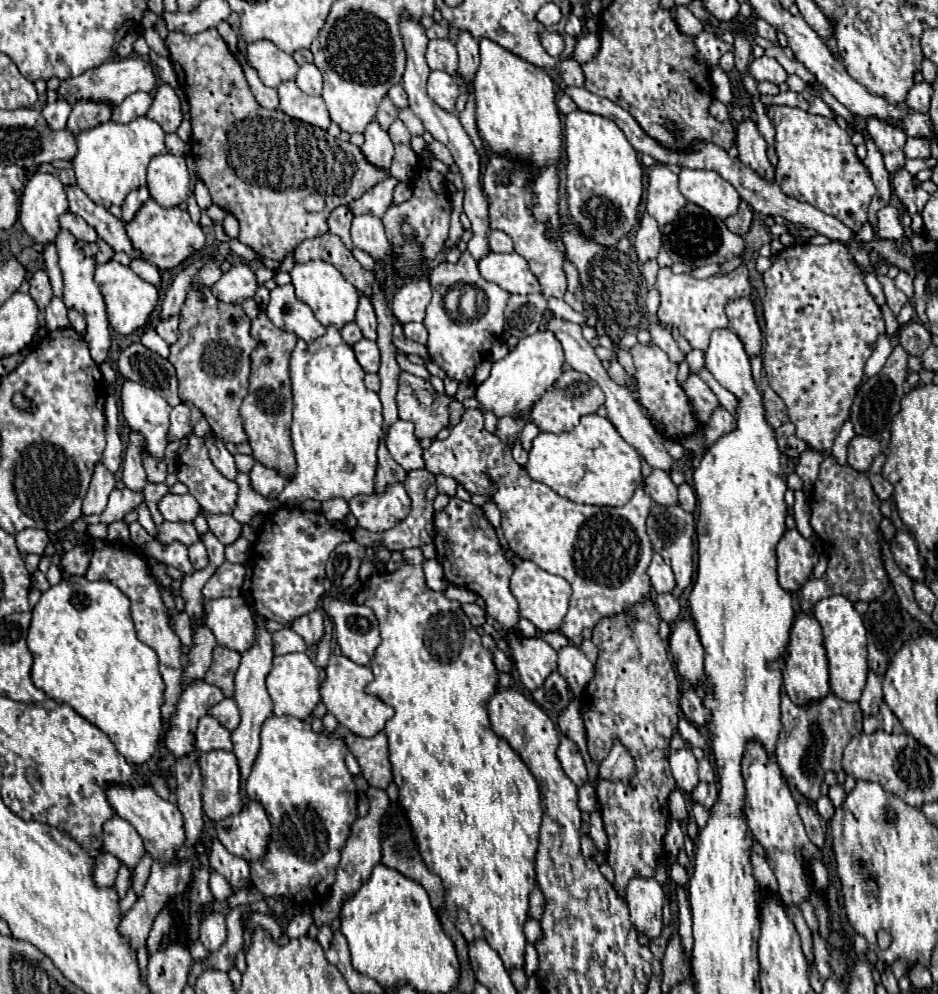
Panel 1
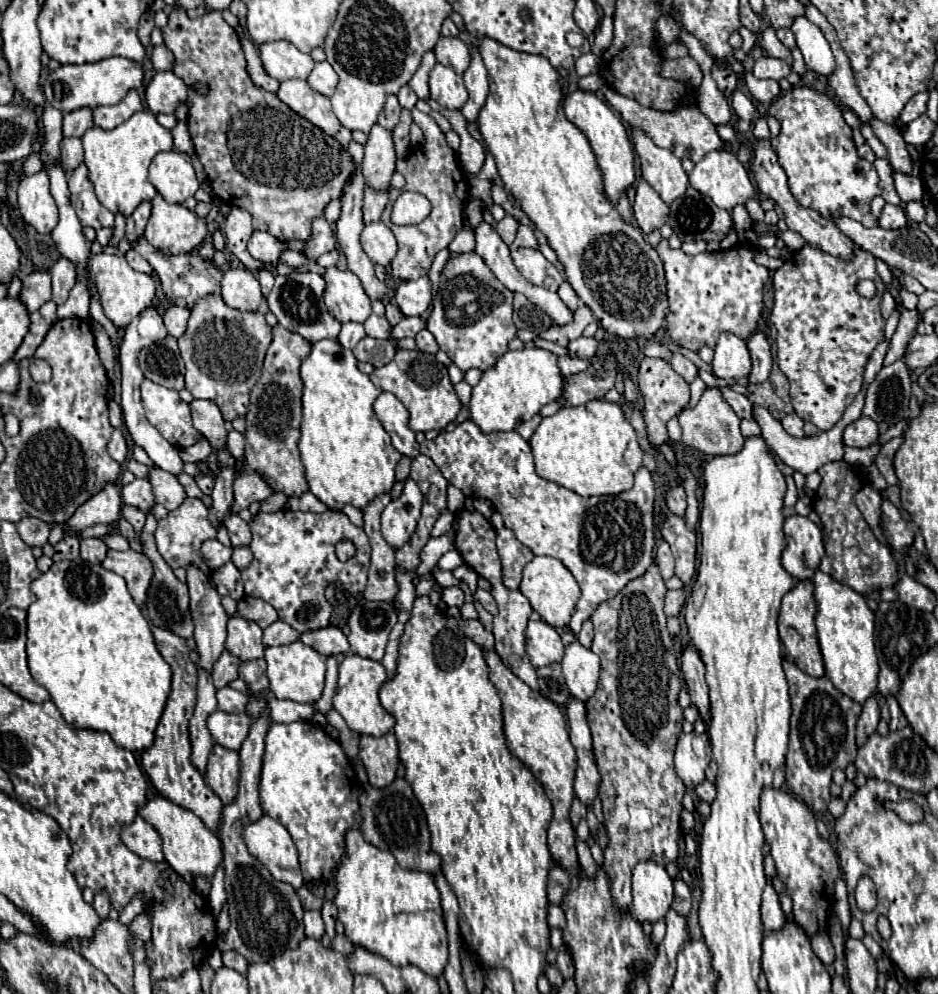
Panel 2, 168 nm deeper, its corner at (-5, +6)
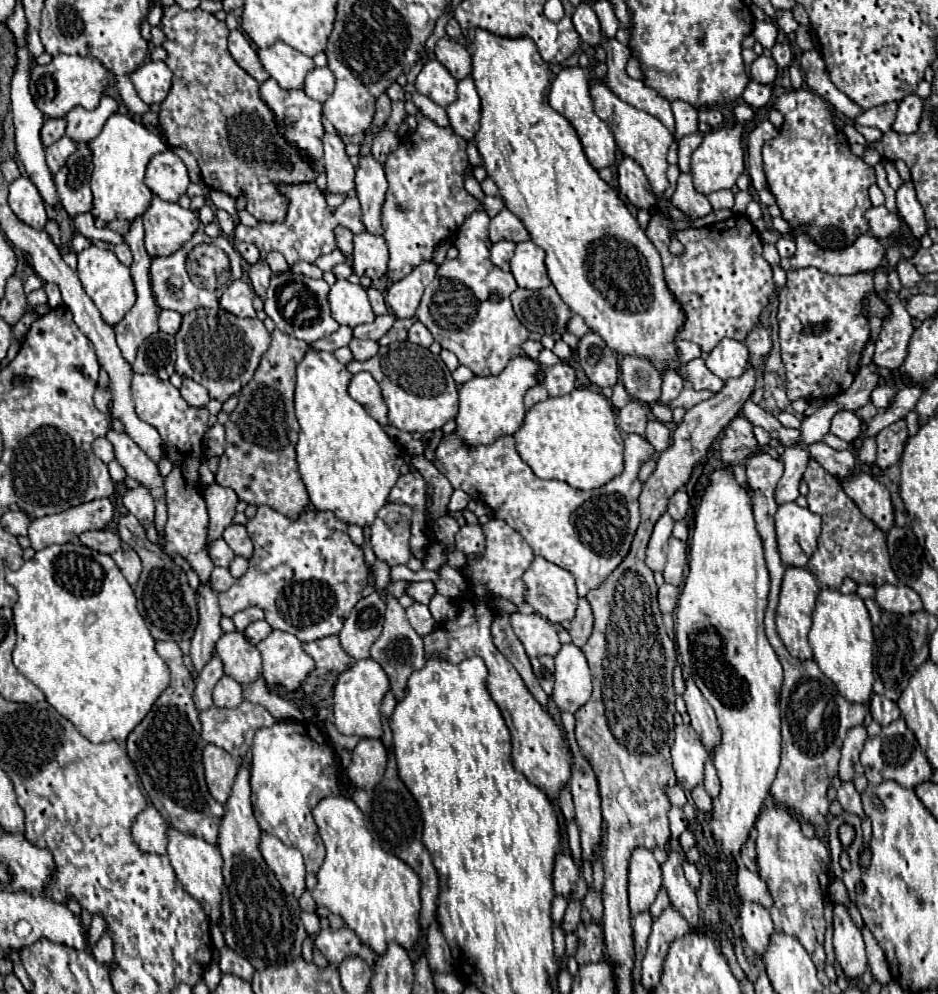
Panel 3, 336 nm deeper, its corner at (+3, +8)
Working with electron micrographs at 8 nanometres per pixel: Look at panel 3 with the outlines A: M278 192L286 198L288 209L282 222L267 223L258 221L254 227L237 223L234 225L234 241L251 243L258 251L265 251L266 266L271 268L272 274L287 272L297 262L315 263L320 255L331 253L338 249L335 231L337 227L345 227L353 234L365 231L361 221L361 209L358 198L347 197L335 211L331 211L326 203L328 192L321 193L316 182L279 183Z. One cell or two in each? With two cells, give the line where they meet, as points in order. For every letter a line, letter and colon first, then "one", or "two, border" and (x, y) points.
A: two, border (268, 254), (271, 251), (277, 251), (290, 266)

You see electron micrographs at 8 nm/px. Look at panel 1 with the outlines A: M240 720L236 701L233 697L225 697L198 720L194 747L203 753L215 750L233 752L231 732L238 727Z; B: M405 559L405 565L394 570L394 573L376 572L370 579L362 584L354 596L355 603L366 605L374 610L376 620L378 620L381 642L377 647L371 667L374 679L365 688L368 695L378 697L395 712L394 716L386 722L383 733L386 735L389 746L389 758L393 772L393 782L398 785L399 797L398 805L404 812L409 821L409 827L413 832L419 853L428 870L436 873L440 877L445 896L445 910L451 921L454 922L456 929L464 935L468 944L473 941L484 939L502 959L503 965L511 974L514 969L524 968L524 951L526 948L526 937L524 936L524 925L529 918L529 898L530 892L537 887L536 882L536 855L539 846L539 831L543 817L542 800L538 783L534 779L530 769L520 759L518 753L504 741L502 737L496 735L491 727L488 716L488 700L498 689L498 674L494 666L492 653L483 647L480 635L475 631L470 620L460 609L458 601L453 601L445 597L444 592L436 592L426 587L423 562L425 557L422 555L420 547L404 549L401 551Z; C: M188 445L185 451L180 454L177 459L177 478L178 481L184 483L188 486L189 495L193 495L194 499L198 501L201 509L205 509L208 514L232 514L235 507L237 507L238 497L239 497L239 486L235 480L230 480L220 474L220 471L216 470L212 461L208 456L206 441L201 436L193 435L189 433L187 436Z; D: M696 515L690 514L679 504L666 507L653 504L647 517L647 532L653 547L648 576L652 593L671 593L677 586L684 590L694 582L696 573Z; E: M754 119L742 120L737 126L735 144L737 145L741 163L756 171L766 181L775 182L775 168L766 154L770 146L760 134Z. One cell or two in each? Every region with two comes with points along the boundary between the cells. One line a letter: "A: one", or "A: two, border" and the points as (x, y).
A: two, border (209, 714), (220, 723), (231, 731)
B: one
C: one
D: two, border (653, 552), (657, 552), (668, 563), (677, 585)
E: one

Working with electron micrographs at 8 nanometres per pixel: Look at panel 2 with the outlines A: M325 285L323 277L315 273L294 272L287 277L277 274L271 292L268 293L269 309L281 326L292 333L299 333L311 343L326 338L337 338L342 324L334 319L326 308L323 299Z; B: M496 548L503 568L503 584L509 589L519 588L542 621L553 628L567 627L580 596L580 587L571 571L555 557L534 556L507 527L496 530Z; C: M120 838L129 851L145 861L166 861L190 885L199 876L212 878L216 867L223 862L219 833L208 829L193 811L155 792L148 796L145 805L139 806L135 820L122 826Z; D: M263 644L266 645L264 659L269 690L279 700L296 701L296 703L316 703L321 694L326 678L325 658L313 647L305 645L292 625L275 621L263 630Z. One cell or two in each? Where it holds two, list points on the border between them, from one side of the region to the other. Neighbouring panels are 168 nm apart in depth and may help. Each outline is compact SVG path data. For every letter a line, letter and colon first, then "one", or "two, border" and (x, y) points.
A: one
B: two, border (533, 555), (522, 568), (518, 587)
C: two, border (138, 813), (160, 838), (164, 860)
D: two, border (300, 640), (295, 640), (289, 644), (266, 647)

